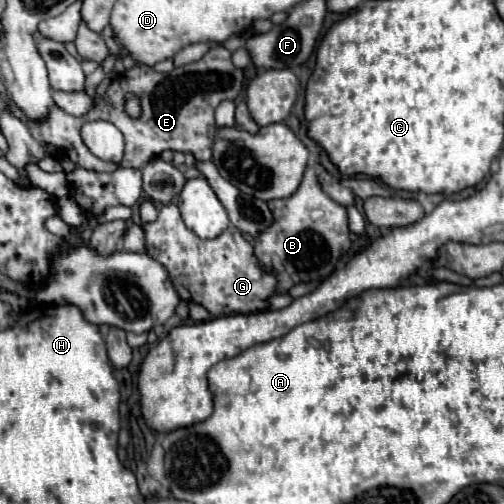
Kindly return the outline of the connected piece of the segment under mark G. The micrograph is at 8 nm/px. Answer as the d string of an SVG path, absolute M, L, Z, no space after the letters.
M163 205L155 223L143 223L147 253L159 261L171 277L183 301L203 305L213 317L233 313L257 313L269 307L269 299L277 291L273 271L259 265L253 245L241 235L237 227L225 229L215 239L199 239L189 231L179 215L177 205Z

